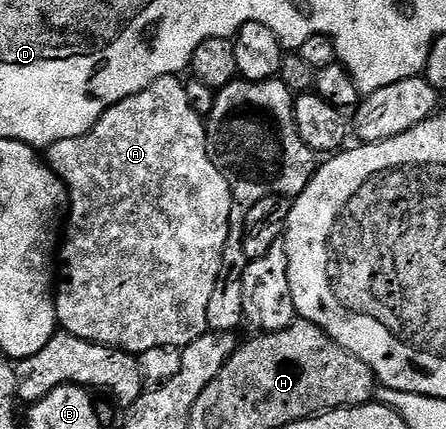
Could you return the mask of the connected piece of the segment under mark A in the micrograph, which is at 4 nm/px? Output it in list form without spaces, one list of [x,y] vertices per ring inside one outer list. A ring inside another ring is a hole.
[[[164,75],[162,79],[157,79],[151,85],[147,85],[147,89],[143,89],[139,93],[135,93],[115,105],[111,105],[101,114],[99,121],[95,121],[95,125],[85,135],[64,139],[58,143],[51,144],[51,146],[47,148],[47,162],[49,167],[65,185],[67,192],[67,212],[69,211],[69,224],[65,227],[65,240],[63,240],[62,243],[60,240],[59,243],[59,278],[55,283],[57,322],[60,330],[64,332],[64,334],[74,335],[83,341],[101,343],[105,347],[120,347],[122,351],[142,353],[149,349],[159,349],[160,347],[183,349],[188,343],[195,341],[200,335],[204,335],[209,331],[209,326],[207,325],[207,304],[211,301],[212,291],[215,290],[215,281],[219,281],[219,269],[223,265],[223,249],[229,240],[229,222],[231,221],[231,209],[233,208],[233,188],[227,181],[227,177],[223,177],[223,173],[219,173],[219,169],[215,169],[215,161],[211,161],[207,137],[205,136],[205,125],[206,120],[199,113],[195,113],[195,109],[191,109],[190,103],[187,102],[185,83],[176,75]]]

